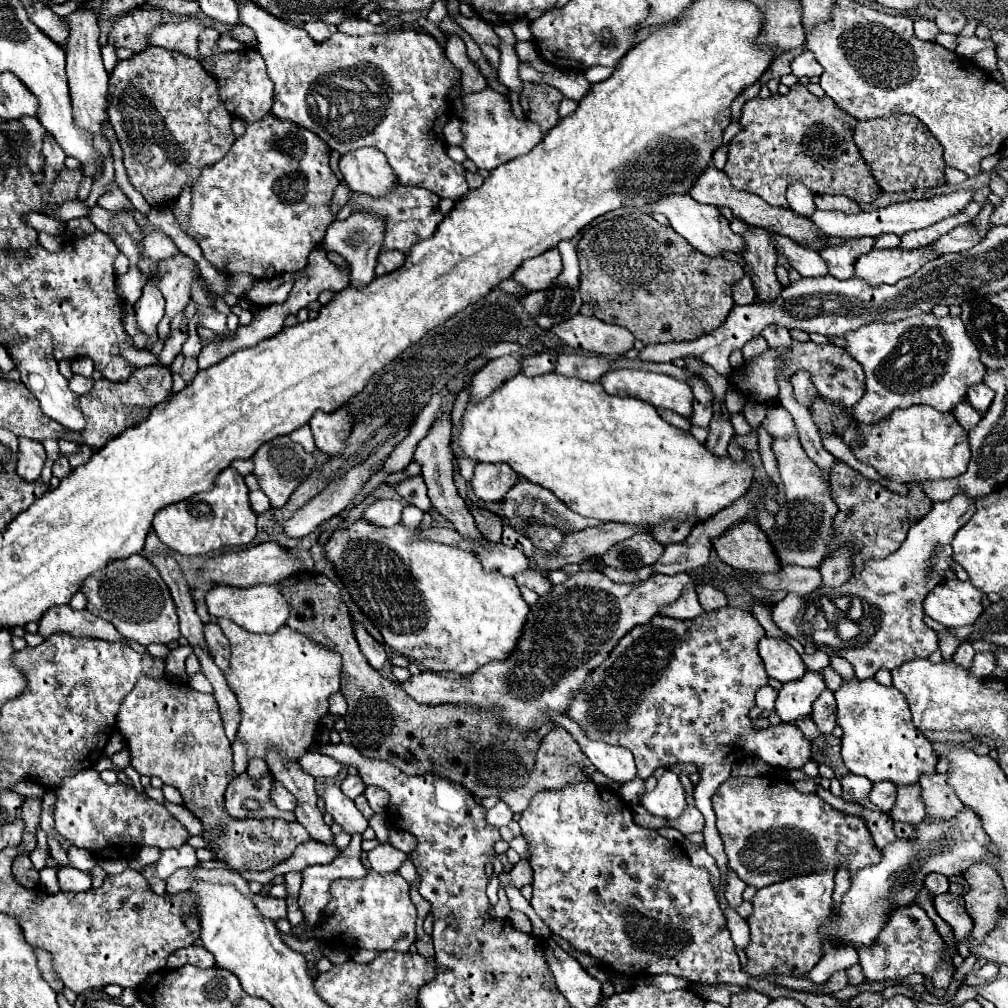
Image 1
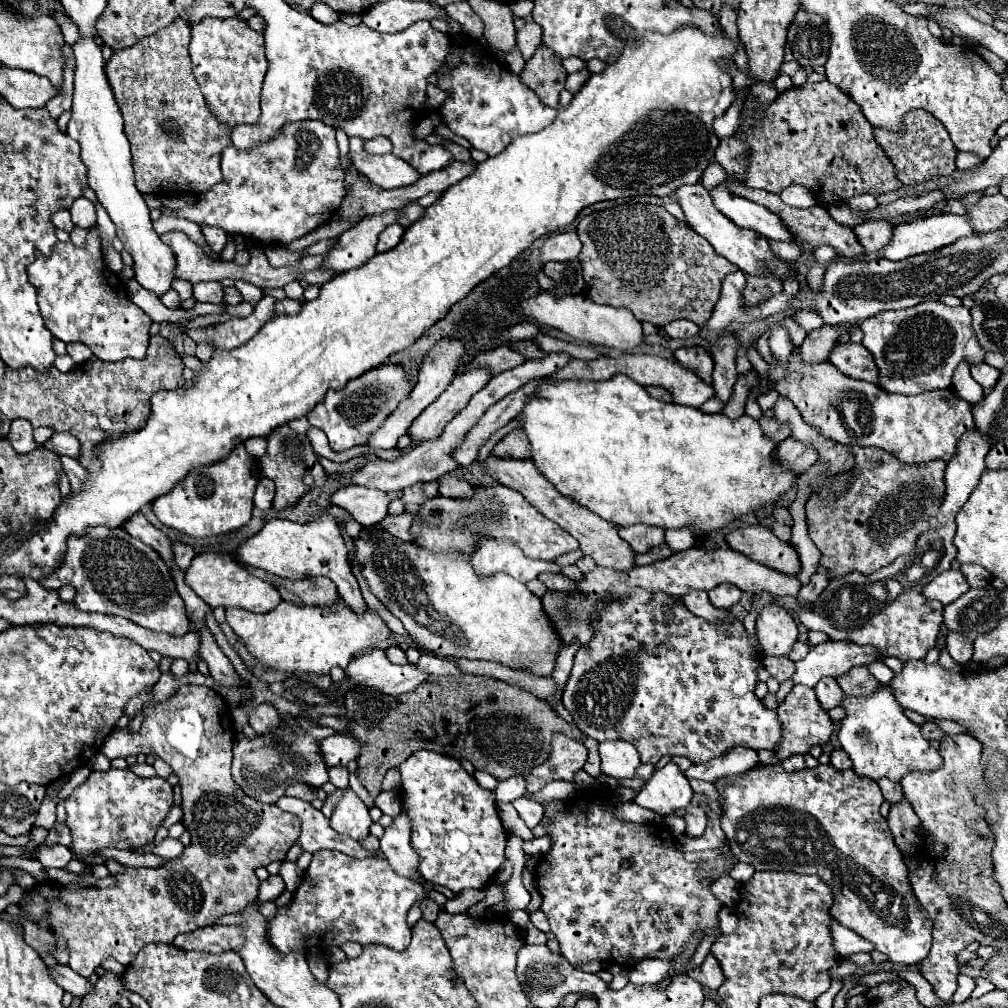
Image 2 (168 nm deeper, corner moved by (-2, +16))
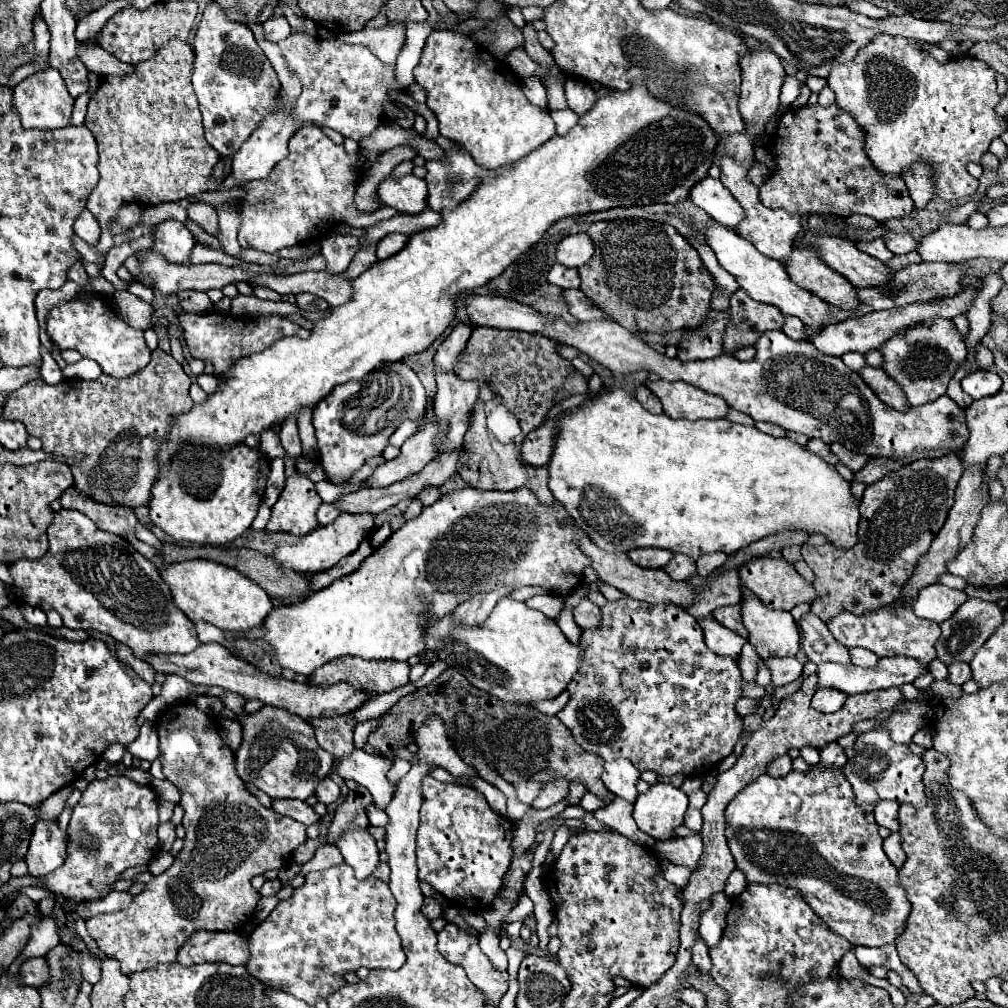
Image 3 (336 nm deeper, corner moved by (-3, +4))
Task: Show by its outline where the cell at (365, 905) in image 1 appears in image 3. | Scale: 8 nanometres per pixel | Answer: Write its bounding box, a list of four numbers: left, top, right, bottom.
[245,864,405,1004]

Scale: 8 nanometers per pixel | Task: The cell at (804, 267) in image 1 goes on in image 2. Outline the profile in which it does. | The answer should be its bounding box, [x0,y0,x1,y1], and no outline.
[710,182,810,252]

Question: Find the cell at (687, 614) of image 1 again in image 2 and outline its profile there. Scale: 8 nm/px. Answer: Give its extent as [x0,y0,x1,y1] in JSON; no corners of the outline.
[682,590,728,622]

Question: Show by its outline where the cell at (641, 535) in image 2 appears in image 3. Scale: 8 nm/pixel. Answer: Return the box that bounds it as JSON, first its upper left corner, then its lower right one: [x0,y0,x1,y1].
[629,548,673,568]

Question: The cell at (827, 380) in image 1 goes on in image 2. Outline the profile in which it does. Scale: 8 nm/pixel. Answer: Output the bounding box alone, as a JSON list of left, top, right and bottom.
[828,344,878,384]

